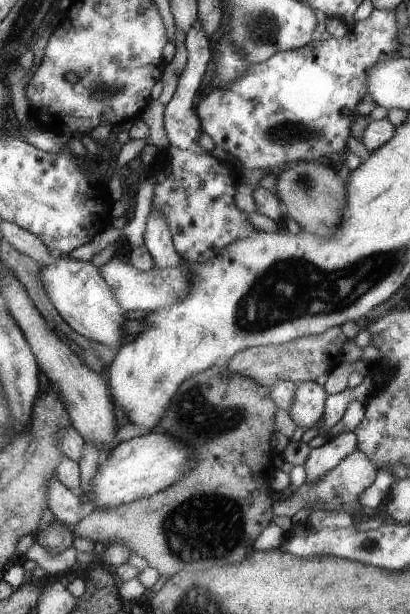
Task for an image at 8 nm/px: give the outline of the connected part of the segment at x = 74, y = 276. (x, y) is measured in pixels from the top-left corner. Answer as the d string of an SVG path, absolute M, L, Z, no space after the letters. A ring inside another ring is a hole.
M57 256L57 260L48 267L43 265L42 277L45 281L47 290L51 294L53 302L59 309L59 312L65 317L65 320L73 326L77 332L80 332L83 336L90 338L92 341L101 343L102 345L117 348L121 348L119 342L123 338L123 314L125 309L120 305L116 296L113 294L112 288L108 285L108 281L99 276L99 270L93 266L93 262L90 261L78 261L71 259L69 256Z

